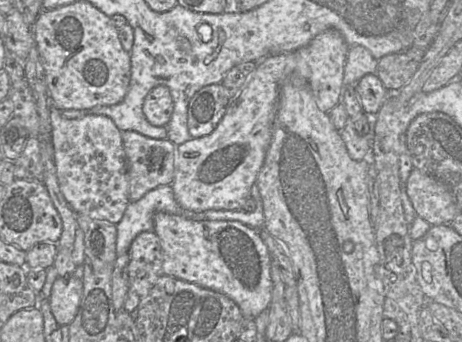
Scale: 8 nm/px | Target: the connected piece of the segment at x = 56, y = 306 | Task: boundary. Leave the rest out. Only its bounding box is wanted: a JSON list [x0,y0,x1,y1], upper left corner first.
[49,275,83,326]

